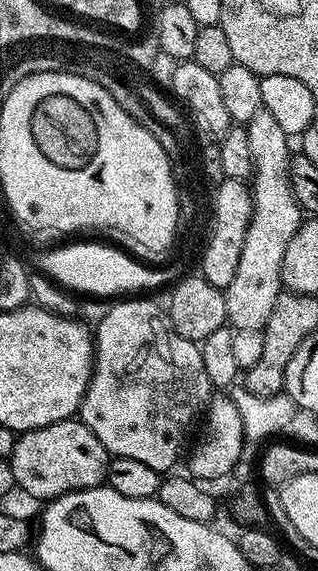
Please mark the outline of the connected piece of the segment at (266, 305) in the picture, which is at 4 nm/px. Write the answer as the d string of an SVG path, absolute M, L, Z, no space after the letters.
M265 109L259 110L257 116L253 116L253 120L245 125L249 136L249 152L253 159L253 177L249 182L251 223L245 232L245 244L241 248L237 272L225 291L227 320L235 330L262 330L269 320L269 312L273 312L273 304L277 304L281 289L281 256L285 256L285 248L289 240L293 240L293 232L297 232L301 207L291 192L289 171L293 150L287 147L289 135Z

